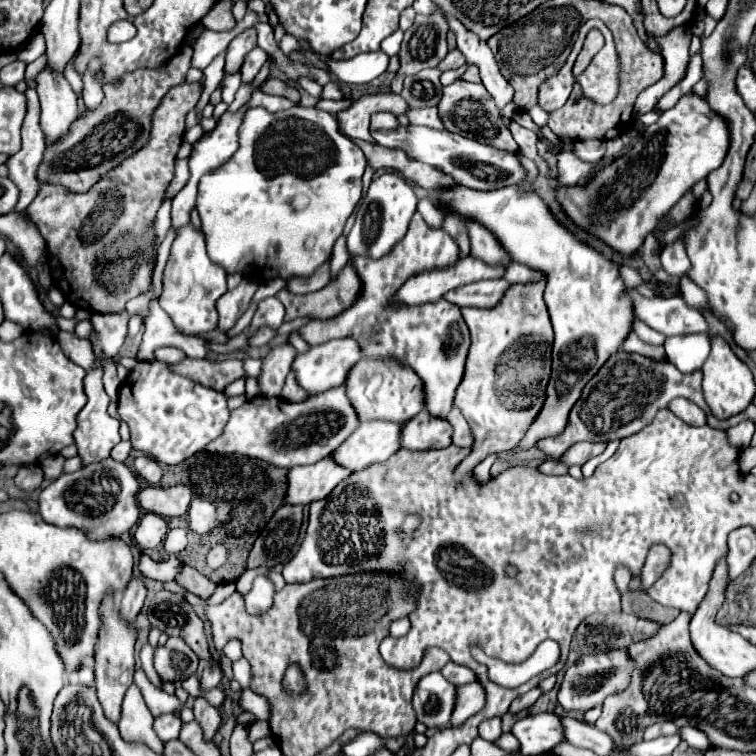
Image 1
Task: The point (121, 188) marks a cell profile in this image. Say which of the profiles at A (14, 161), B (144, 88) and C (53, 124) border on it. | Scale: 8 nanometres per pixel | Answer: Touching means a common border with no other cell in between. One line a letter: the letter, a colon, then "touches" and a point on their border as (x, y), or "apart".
A: touches (33, 198)
B: touches (126, 157)
C: apart

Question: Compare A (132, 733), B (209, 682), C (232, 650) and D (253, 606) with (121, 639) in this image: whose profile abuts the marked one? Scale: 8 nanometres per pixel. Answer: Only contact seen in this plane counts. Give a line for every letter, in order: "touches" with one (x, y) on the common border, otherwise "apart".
A: touches (122, 703)
B: apart
C: apart
D: apart

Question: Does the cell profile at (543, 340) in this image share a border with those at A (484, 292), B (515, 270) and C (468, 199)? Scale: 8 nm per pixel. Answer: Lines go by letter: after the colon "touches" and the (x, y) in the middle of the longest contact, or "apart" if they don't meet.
A: touches (488, 308)
B: touches (529, 282)
C: touches (535, 414)

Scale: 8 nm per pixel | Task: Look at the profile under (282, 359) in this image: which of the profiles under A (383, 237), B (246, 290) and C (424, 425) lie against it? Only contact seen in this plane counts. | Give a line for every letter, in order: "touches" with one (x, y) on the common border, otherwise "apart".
A: apart
B: apart
C: apart

